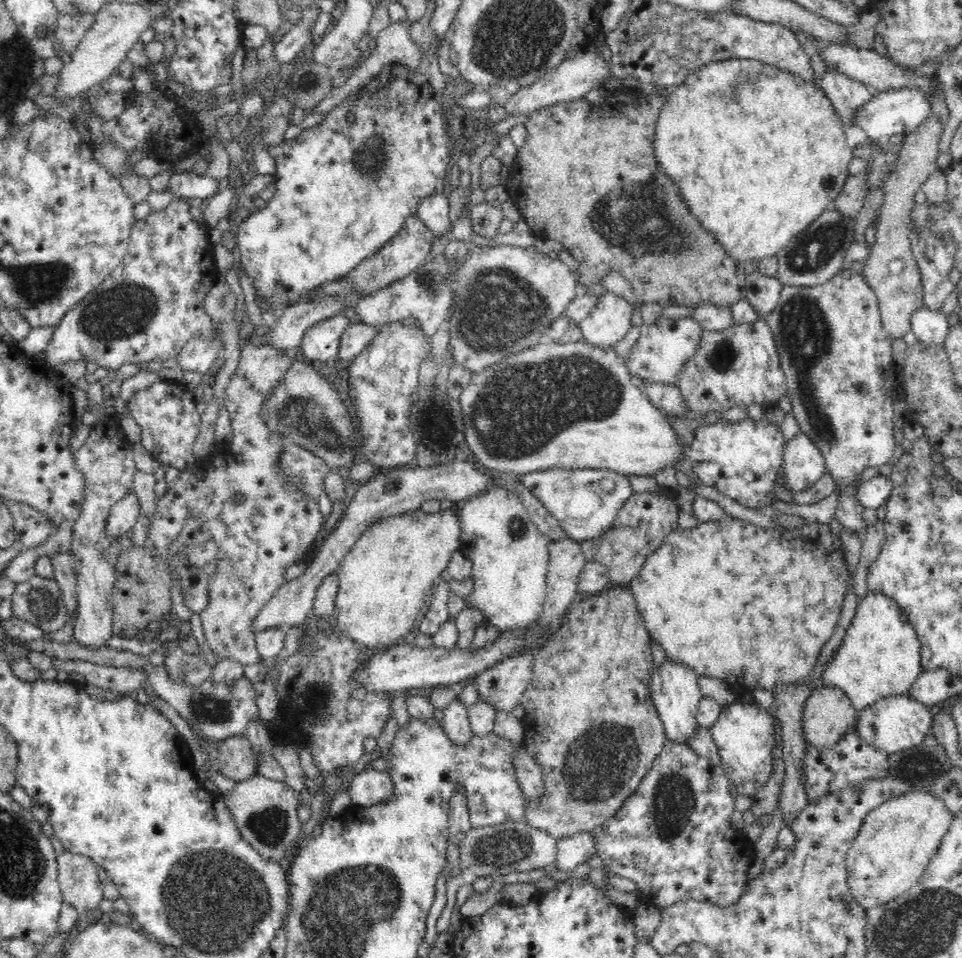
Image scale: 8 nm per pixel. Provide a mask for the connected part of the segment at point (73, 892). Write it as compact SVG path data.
M65 850L57 856L57 869L63 902L71 904L80 915L83 915L86 910L99 908L100 901L105 897L103 884L98 875L99 868L90 857Z

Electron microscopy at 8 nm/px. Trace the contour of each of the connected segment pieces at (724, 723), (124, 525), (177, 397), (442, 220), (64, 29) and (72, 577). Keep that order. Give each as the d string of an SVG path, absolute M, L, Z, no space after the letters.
M739 701L723 705L718 720L709 728L714 742L717 744L720 759L722 759L725 774L733 781L738 794L753 798L757 790L766 785L773 774L772 748L774 732L779 730L775 713L759 704L741 704Z
M131 492L128 497L120 500L112 509L106 522L106 535L109 538L120 538L129 535L140 516L140 503L136 495Z
M155 382L131 396L126 406L130 408L128 415L141 428L142 446L161 466L170 465L180 471L191 470L195 466L197 458L192 453L192 447L200 432L201 413L192 388L183 382Z
M446 193L425 196L416 207L417 216L436 237L446 235L452 240L452 226L449 211L449 197Z
M60 13L58 19L55 36L58 40L57 52L60 56L67 52L73 53L97 18L94 15L74 18Z
M60 552L50 557L50 563L54 567L54 579L59 584L62 591L64 605L68 609L69 619L77 611L77 584L79 563L81 561L77 555L72 552Z

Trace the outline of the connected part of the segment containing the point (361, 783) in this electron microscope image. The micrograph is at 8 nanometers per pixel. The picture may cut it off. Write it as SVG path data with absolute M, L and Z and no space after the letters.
M368 767L352 777L347 792L353 807L371 807L388 799L394 792L394 785L388 773Z

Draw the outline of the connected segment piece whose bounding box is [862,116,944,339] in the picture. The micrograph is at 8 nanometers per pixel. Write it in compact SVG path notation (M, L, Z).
M929 116L922 124L907 135L903 148L898 153L895 168L882 186L885 196L880 207L879 225L877 226L876 242L870 254L864 260L862 274L866 283L878 299L883 329L892 339L903 337L910 332L910 317L920 307L924 307L922 274L912 254L909 224L915 194L922 183L938 169L936 160L940 153L938 146L942 138L944 122Z

